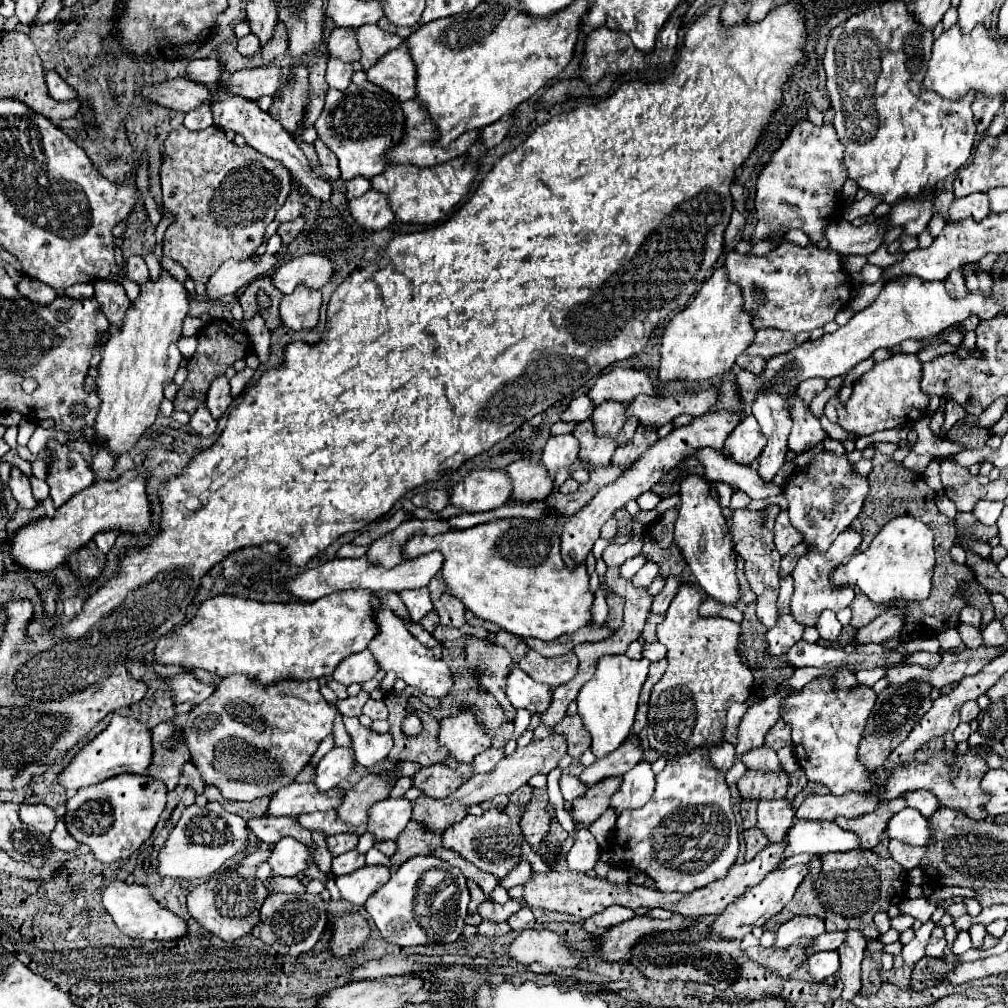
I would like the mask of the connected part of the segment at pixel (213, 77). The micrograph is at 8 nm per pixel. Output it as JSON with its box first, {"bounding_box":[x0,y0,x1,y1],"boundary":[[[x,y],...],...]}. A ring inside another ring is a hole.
{"bounding_box":[186,57,224,85],"boundary":[[[208,57],[208,59],[194,59],[186,67],[188,79],[200,81],[206,85],[216,85],[224,77],[224,65],[218,57]]]}

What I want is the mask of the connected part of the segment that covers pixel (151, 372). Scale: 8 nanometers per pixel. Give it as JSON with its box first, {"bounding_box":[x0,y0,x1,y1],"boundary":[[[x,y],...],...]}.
{"bounding_box":[94,273,188,459],"boundary":[[[160,273],[158,283],[148,281],[140,289],[142,293],[134,301],[134,307],[126,311],[124,327],[102,345],[102,361],[94,379],[94,391],[100,397],[94,431],[100,439],[98,447],[108,451],[114,459],[132,451],[140,437],[154,425],[164,399],[162,391],[172,383],[182,361],[176,341],[182,335],[182,321],[188,313],[188,293],[184,285],[168,273]]]}

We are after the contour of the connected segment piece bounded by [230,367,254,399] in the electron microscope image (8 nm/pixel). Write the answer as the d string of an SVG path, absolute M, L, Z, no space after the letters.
M246 367L246 369L238 371L238 373L230 379L230 389L232 389L232 397L234 397L234 399L244 391L244 387L246 387L248 381L252 379L252 375L254 375L254 371L252 371L250 367Z

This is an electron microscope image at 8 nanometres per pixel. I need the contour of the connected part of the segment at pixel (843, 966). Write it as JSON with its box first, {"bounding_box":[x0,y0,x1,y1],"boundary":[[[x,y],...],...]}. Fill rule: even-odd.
{"bounding_box":[838,929,866,1001],"boundary":[[[846,929],[846,939],[838,947],[840,955],[840,979],[844,983],[842,999],[852,1001],[860,991],[860,963],[864,959],[866,937],[858,929]]]}

